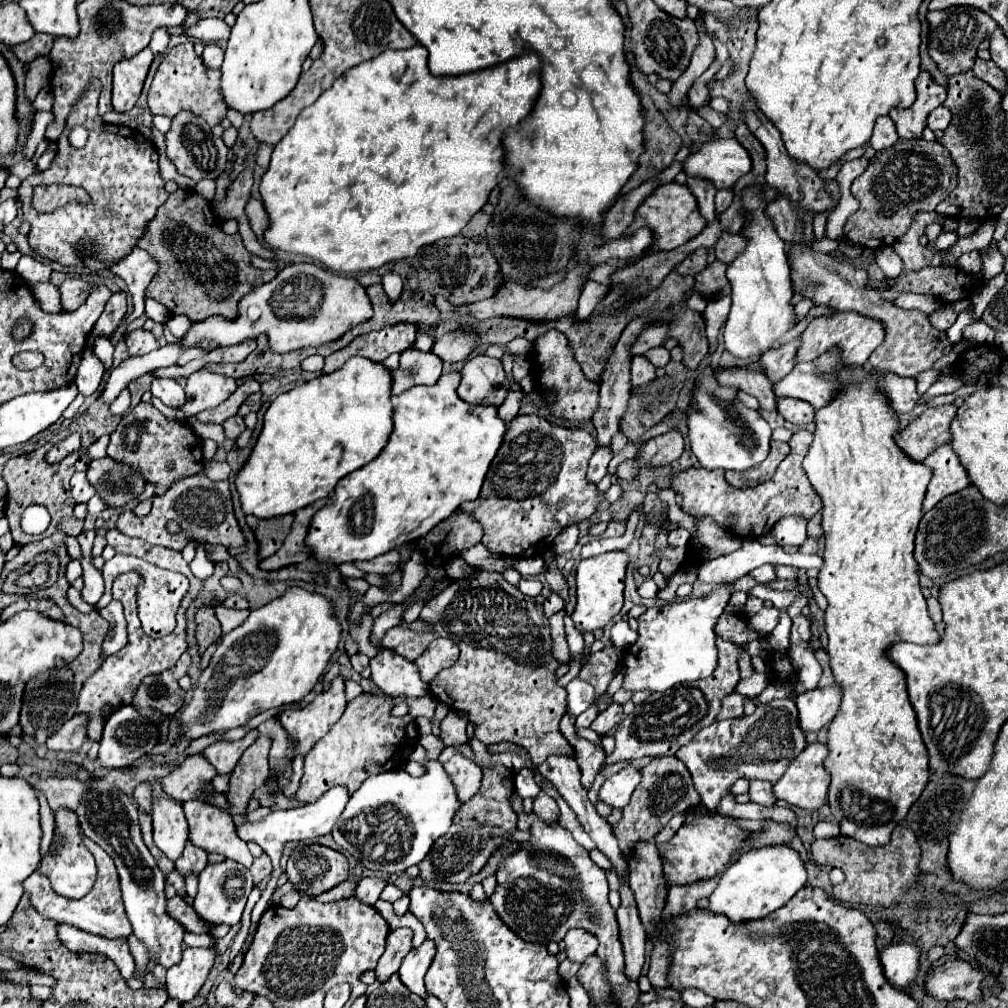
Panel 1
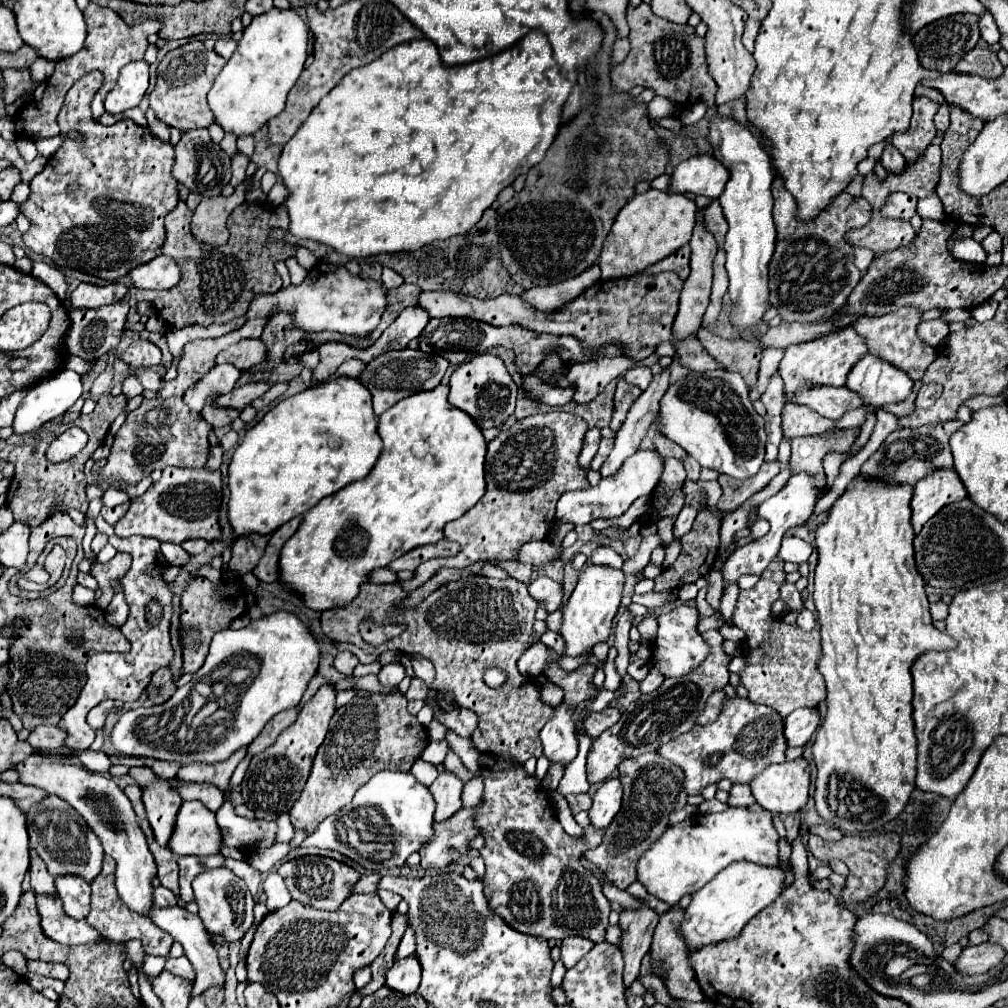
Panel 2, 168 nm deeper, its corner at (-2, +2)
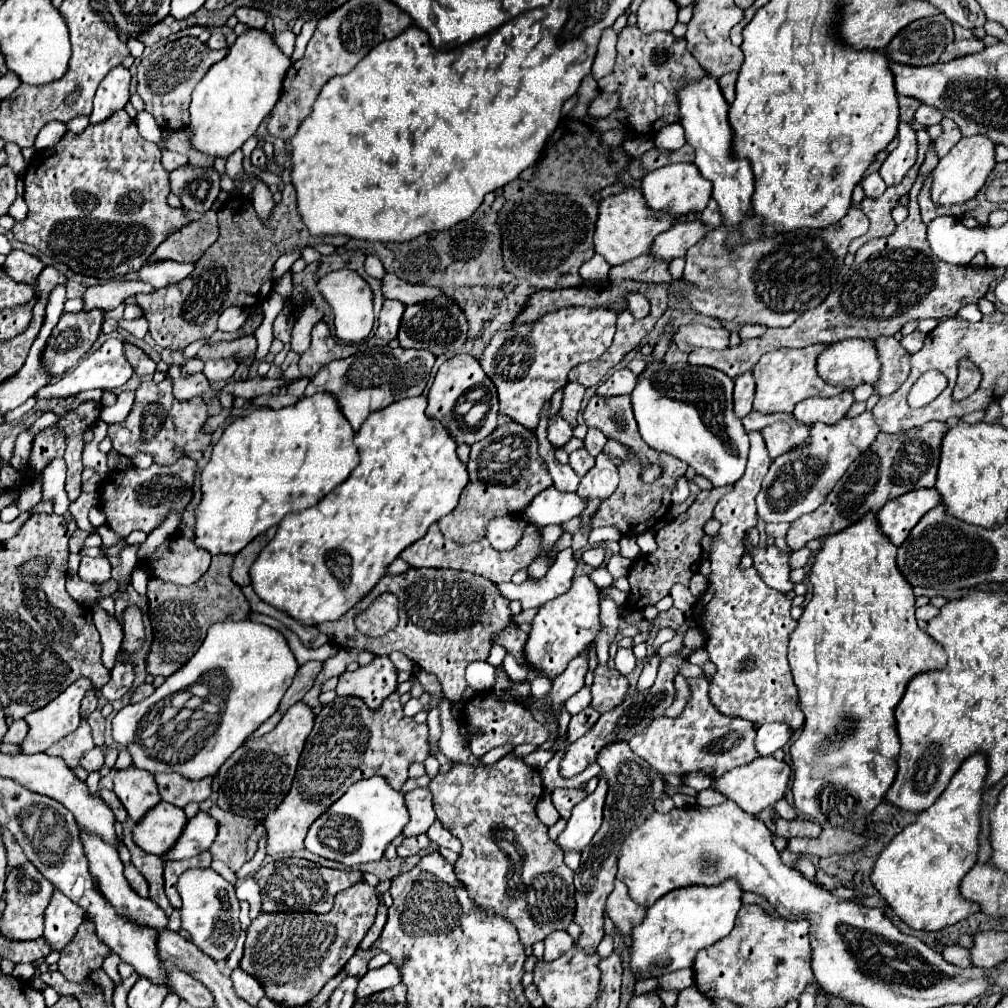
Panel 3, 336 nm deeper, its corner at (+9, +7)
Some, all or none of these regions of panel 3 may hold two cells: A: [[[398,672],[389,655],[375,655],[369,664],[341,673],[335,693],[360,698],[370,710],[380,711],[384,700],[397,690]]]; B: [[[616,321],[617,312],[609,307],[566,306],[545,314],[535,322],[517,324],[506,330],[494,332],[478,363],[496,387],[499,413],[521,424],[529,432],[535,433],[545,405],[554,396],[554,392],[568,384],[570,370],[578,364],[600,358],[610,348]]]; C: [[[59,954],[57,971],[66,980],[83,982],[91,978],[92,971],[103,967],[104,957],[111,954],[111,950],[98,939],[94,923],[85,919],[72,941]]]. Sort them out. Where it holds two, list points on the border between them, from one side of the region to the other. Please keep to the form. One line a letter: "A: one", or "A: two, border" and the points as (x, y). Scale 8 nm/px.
A: one
B: one
C: one

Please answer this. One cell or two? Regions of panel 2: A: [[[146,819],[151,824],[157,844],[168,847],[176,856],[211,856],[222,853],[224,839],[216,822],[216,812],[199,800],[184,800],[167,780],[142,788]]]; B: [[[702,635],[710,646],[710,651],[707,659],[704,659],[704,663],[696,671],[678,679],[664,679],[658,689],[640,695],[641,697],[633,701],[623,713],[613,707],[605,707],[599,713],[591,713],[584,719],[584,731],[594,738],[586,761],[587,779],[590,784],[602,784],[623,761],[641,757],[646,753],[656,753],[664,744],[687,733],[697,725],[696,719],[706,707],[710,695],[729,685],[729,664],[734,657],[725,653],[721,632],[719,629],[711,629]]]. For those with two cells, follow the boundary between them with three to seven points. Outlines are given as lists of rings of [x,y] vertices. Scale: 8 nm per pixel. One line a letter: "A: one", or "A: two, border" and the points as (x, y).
A: two, border (184, 800), (175, 815), (174, 828), (167, 841), (168, 846)
B: two, border (622, 713), (619, 718), (594, 738)

